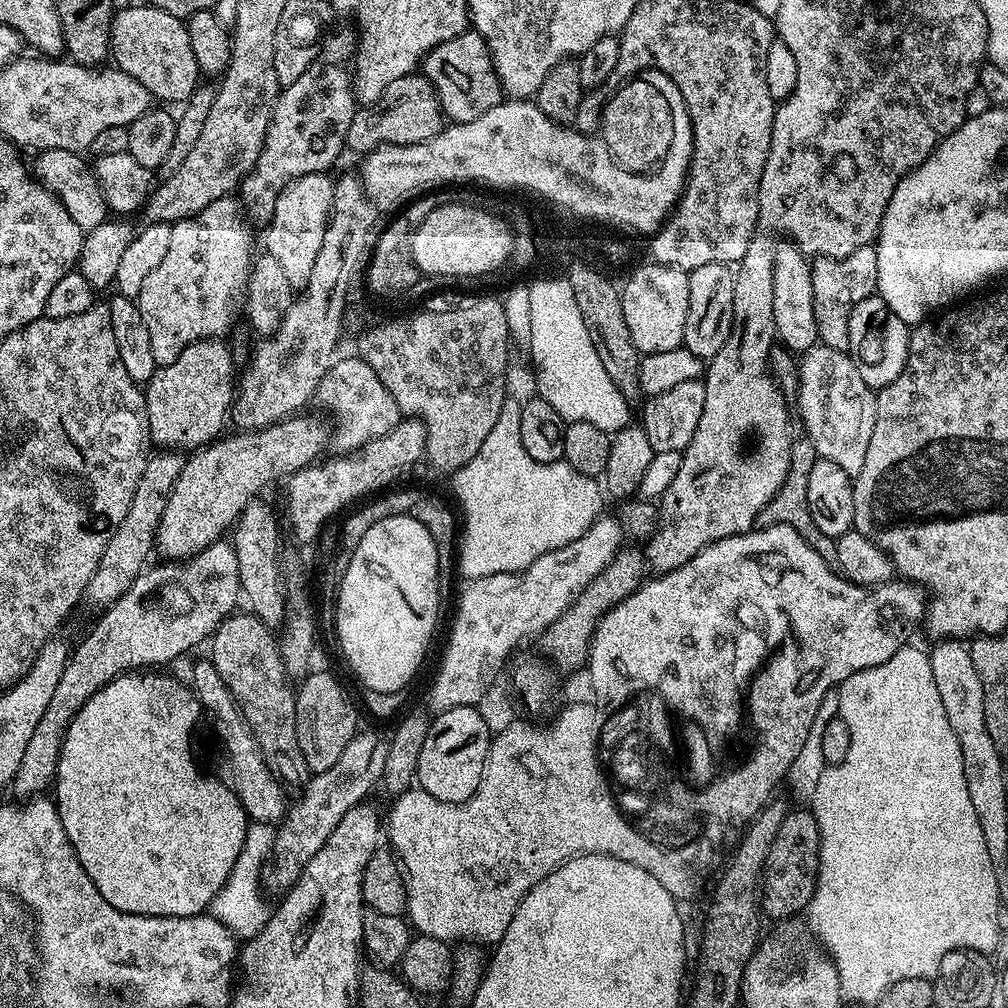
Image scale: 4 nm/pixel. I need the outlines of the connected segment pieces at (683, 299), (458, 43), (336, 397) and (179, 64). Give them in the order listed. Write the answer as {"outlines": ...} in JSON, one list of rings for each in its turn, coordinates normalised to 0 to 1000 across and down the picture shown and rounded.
{"outlines":[[[[640,260],[620,282],[617,282],[615,295],[617,296],[617,312],[621,312],[621,324],[625,327],[625,335],[629,335],[629,343],[636,351],[669,347],[678,342],[681,308],[685,304],[685,280],[683,271],[679,267]]],[[[462,30],[427,50],[419,61],[419,74],[431,85],[433,95],[437,98],[437,109],[449,123],[470,121],[470,117],[478,117],[482,109],[490,109],[490,105],[498,102],[498,88],[488,64],[488,53],[484,51],[482,42],[470,30]]],[[[353,351],[329,360],[327,367],[323,367],[323,371],[315,379],[312,397],[329,412],[331,428],[327,433],[327,440],[337,450],[352,448],[371,435],[387,431],[387,427],[391,427],[391,423],[395,423],[399,415],[395,399],[391,399],[387,387],[383,387],[383,383],[375,379],[375,371],[371,371],[371,367],[367,367],[367,363],[363,363],[363,359]]],[[[135,2],[112,15],[109,56],[114,66],[129,73],[133,81],[141,81],[156,100],[179,105],[189,97],[200,79],[196,58],[192,58],[192,46],[188,46],[187,25],[173,18],[173,14],[165,14],[165,10],[147,4]]]]}

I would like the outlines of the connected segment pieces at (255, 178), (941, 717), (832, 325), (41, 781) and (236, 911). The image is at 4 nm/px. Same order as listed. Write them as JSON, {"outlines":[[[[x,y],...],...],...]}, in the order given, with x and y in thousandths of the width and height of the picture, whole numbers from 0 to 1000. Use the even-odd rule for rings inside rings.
{"outlines":[[[[345,28],[326,31],[315,50],[315,58],[308,62],[308,66],[294,80],[281,84],[270,107],[256,161],[236,188],[245,217],[251,223],[265,223],[272,210],[272,200],[285,183],[304,173],[324,172],[329,169],[325,167],[332,165],[337,150],[342,150],[347,121],[355,106],[349,90],[355,36]]],[[[898,641],[893,643],[882,655],[875,657],[866,663],[860,663],[854,667],[849,667],[843,673],[839,673],[836,679],[832,680],[833,688],[833,706],[832,713],[839,716],[839,720],[843,724],[843,744],[839,747],[839,752],[834,758],[826,758],[819,761],[817,767],[809,781],[808,790],[804,795],[804,805],[808,808],[808,812],[812,815],[812,827],[813,828],[813,862],[812,863],[812,875],[808,887],[804,891],[800,902],[800,910],[802,909],[802,917],[800,921],[803,926],[819,941],[825,953],[829,955],[831,962],[831,974],[833,982],[838,993],[846,992],[849,996],[868,997],[879,981],[887,974],[891,974],[895,970],[915,970],[916,972],[925,972],[932,965],[932,955],[935,954],[935,948],[939,943],[948,941],[959,942],[960,944],[970,943],[977,946],[984,946],[988,940],[988,936],[992,933],[992,905],[994,898],[991,891],[990,875],[987,874],[986,861],[983,858],[981,844],[978,843],[977,828],[970,817],[970,811],[966,808],[965,797],[962,796],[961,785],[958,782],[957,769],[954,760],[954,744],[950,744],[950,732],[946,732],[946,724],[942,724],[942,716],[938,716],[938,704],[935,704],[935,692],[931,692],[931,681],[927,681],[927,669],[923,669],[923,657],[921,656],[921,647],[918,644],[905,643],[906,641]]],[[[860,242],[834,258],[813,256],[805,263],[805,267],[808,284],[808,315],[812,319],[813,340],[832,349],[841,349],[844,343],[844,309],[856,297],[870,293],[871,252],[869,247],[865,242]]],[[[225,535],[213,536],[187,556],[159,558],[156,563],[151,563],[144,563],[129,585],[102,604],[103,612],[76,643],[70,644],[50,700],[46,700],[46,708],[42,708],[26,748],[22,748],[22,760],[12,773],[10,782],[20,789],[17,791],[36,792],[53,781],[65,724],[94,687],[116,671],[167,659],[185,650],[201,635],[203,638],[214,622],[235,606],[234,598],[239,598],[236,554]]],[[[257,815],[247,816],[244,823],[244,835],[240,839],[240,847],[236,847],[236,855],[232,855],[232,863],[228,863],[228,871],[212,887],[208,898],[208,907],[220,919],[229,923],[235,931],[249,931],[255,929],[262,922],[268,908],[268,897],[262,894],[263,882],[260,880],[260,870],[264,858],[272,845],[272,821],[269,817]]]]}

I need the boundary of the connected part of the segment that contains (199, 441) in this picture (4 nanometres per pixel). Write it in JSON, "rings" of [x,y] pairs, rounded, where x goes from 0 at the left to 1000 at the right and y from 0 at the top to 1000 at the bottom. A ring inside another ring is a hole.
{"rings":[[[218,335],[192,339],[185,343],[185,347],[181,347],[181,351],[173,355],[173,359],[158,362],[147,376],[143,402],[147,412],[147,432],[156,445],[197,446],[211,439],[223,428],[222,420],[227,420],[232,386],[236,381],[236,365],[234,369],[230,362],[230,349],[222,340]]]}

